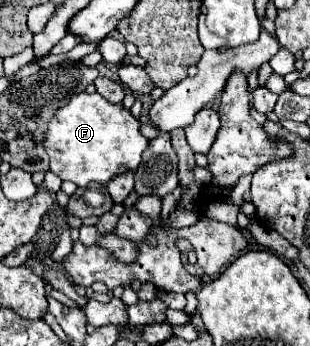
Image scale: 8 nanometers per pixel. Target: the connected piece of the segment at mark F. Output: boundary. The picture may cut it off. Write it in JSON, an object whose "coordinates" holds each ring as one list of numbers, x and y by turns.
{"coordinates":[[80,93,52,115,44,145,50,157,50,171,62,181,86,187,92,181,106,185,118,175,136,171,148,139,140,133,140,121,124,105,112,105,98,93]]}

